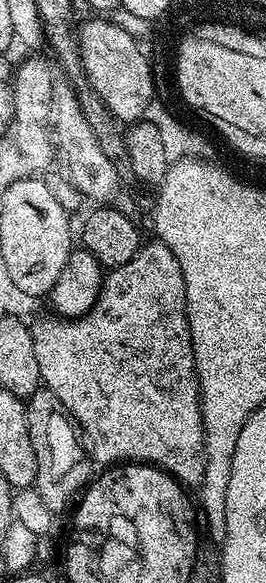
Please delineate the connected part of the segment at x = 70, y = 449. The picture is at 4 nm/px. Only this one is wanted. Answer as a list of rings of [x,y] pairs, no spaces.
[[[42,387],[32,397],[27,398],[26,404],[30,443],[34,443],[34,455],[38,459],[38,475],[34,488],[50,512],[60,515],[60,512],[67,507],[68,500],[72,496],[75,498],[89,480],[90,461],[86,456],[85,446],[84,449],[80,446],[82,433],[72,420],[72,415],[58,399],[58,395],[54,395],[54,391]]]

